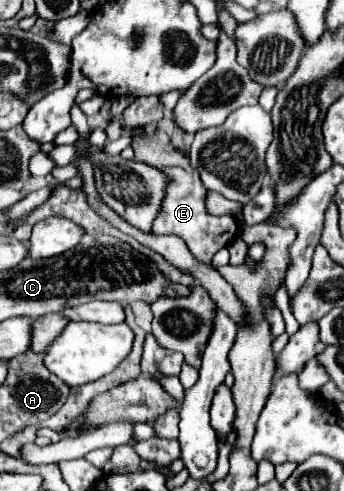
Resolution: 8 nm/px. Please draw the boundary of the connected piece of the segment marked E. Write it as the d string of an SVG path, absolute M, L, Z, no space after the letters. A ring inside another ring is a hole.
M134 127L130 133L134 133L132 149L138 161L148 163L150 167L166 173L168 185L166 185L166 197L162 199L162 209L158 211L158 217L154 219L152 231L156 235L178 235L186 241L188 249L198 257L200 261L210 263L214 253L234 241L240 233L240 225L236 217L230 215L210 215L206 211L206 189L200 181L198 171L190 165L188 153L180 149L170 149L170 137L162 129L154 129L152 135L144 127Z

